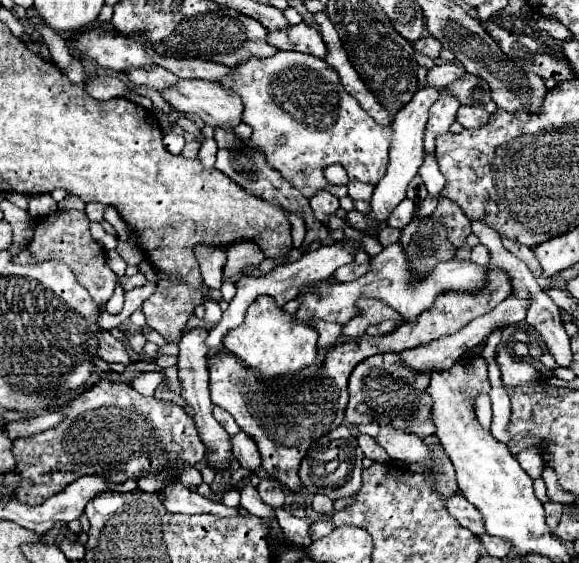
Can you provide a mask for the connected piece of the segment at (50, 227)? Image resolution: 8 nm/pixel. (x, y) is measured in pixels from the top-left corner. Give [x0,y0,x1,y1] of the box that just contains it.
[27,210,117,306]

